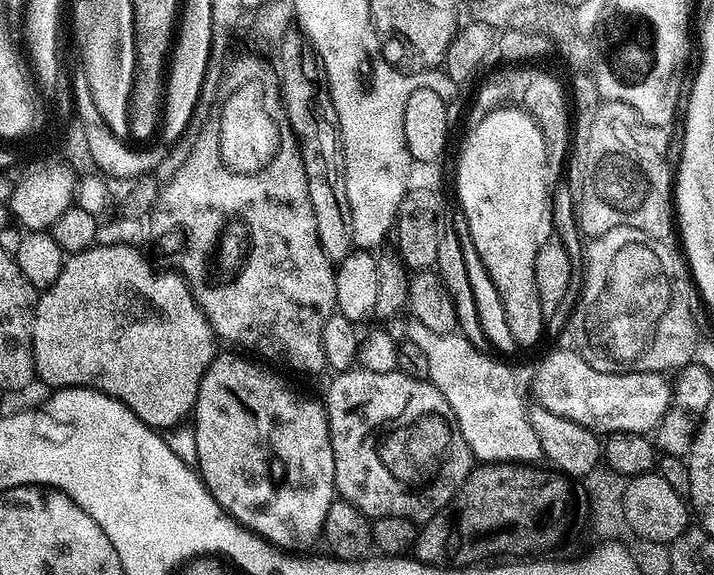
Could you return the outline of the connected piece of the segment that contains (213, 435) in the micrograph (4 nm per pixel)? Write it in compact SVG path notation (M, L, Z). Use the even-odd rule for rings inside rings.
M223 352L213 357L210 367L203 375L202 382L199 383L198 398L194 409L194 417L196 416L194 427L198 442L198 458L195 467L200 473L200 479L203 480L212 497L218 502L218 506L222 506L224 511L230 513L239 524L243 524L252 532L257 532L268 543L283 548L285 552L304 554L311 549L308 547L315 540L321 539L326 522L326 510L330 510L332 501L338 496L334 478L334 450L328 429L328 414L319 399L311 400L308 396L299 396L278 373L266 368L267 365L260 364L236 354L223 354Z

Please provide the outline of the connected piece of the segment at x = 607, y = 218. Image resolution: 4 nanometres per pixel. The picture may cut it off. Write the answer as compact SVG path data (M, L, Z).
M604 100L596 108L596 113L589 120L586 120L586 136L578 140L575 147L571 149L570 159L566 164L566 176L568 172L568 192L572 195L572 200L576 203L576 220L580 223L580 228L585 232L585 237L595 238L606 234L606 230L614 230L618 226L630 226L634 230L642 230L642 234L650 234L650 238L671 241L674 236L674 168L668 165L668 132L665 129L648 124L640 119L640 116L626 102L614 102Z

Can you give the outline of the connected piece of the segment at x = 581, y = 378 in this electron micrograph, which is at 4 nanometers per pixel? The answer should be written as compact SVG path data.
M571 347L552 352L532 376L532 396L539 407L550 410L597 434L609 432L655 433L671 407L672 390L667 375L658 372L603 372L594 370Z

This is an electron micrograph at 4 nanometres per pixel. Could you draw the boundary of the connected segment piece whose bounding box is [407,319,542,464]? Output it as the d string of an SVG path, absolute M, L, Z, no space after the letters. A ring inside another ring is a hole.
M411 319L407 326L407 339L414 342L416 346L422 351L422 354L426 357L427 362L427 372L429 383L432 383L436 389L442 394L450 406L454 410L456 415L456 421L458 426L464 432L464 437L468 439L469 442L477 442L476 440L500 440L500 448L479 448L477 447L474 452L475 459L477 461L483 462L485 464L532 464L533 462L539 461L541 459L542 453L540 451L540 443L538 442L538 434L534 434L534 426L530 426L530 418L528 417L528 408L526 403L520 394L518 384L513 372L504 364L494 360L491 361L490 356L485 352L478 352L470 342L459 332L452 333L450 335L440 335L432 330L427 329L426 326L422 325L422 322Z

